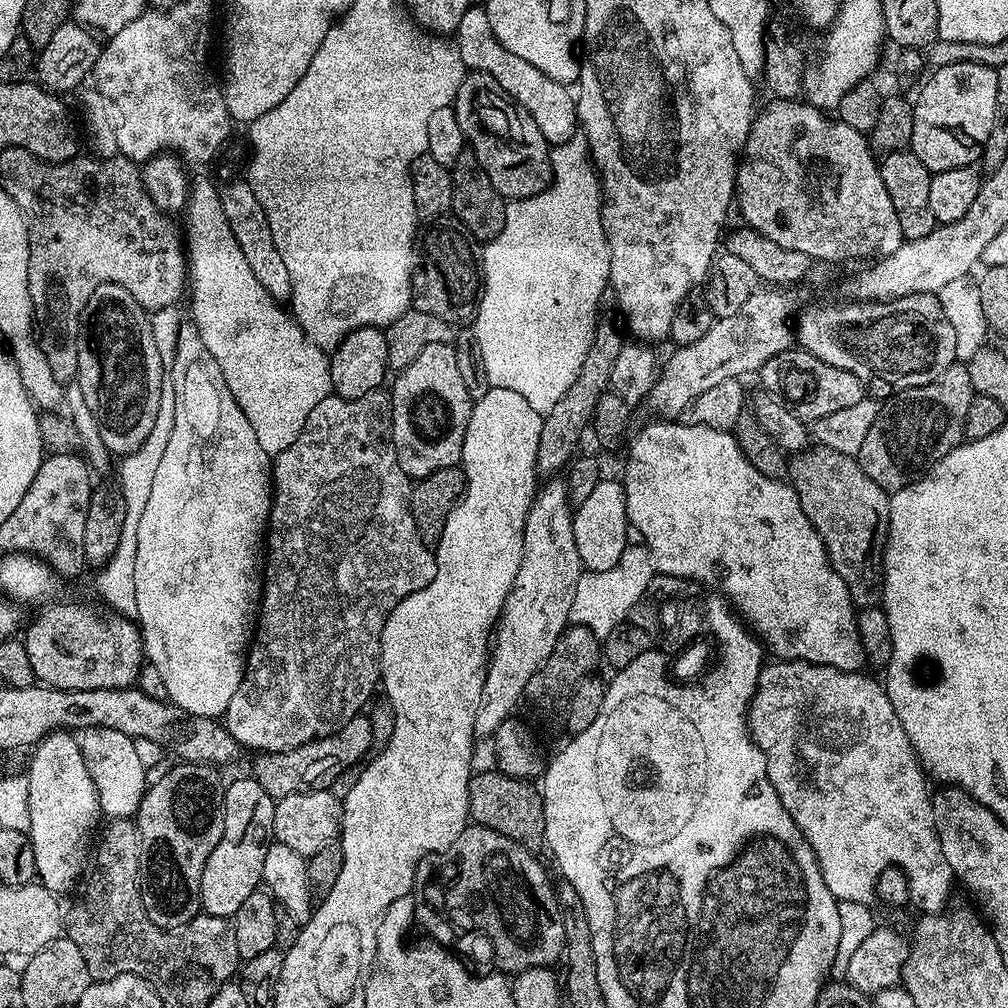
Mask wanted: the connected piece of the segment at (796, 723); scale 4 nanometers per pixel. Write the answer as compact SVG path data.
M777 659L775 662L765 663L764 669L760 671L756 693L748 704L748 733L751 734L758 750L764 755L766 774L774 790L782 798L782 806L786 806L790 818L794 818L794 822L802 830L806 842L810 842L818 858L822 878L826 878L826 886L830 886L830 894L834 894L836 900L849 900L871 905L872 902L868 898L868 876L877 876L876 872L882 874L886 866L897 864L910 882L911 903L924 908L923 911L938 914L947 907L946 902L950 896L952 884L954 888L954 877L942 854L942 846L934 826L930 788L924 785L926 773L920 761L916 759L916 752L912 749L910 738L906 738L906 730L902 730L902 722L898 722L898 714L894 714L894 706L888 697L887 688L879 679L871 680L870 677L864 675L860 672L843 672L825 664L811 664L805 660Z

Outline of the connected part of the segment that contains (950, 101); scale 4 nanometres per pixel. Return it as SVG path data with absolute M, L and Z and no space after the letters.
M954 62L931 74L912 104L914 130L910 151L933 174L975 165L983 157L984 143L996 123L998 71L978 62Z

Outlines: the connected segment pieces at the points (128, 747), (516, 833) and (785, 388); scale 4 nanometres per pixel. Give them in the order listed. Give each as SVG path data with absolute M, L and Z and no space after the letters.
M85 728L79 741L86 770L94 780L94 790L98 792L101 813L108 818L135 817L146 791L146 776L135 749L135 740L118 730Z
M477 771L468 784L468 815L475 823L486 826L498 834L506 834L523 848L540 850L545 847L544 797L541 789L528 780L507 776L505 772Z
M789 350L770 358L758 371L763 391L772 392L794 414L794 418L811 422L826 418L826 414L835 414L845 406L854 406L854 402L865 399L866 386L850 370L830 366L814 354L803 350Z

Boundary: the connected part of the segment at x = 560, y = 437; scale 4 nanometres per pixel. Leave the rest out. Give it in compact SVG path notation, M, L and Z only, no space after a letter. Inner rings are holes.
M599 323L596 327L594 342L591 343L590 351L582 362L578 372L578 378L574 380L570 389L566 390L562 398L558 400L554 409L543 415L543 426L539 438L538 458L536 459L537 471L545 476L554 476L563 471L573 459L575 450L582 431L587 431L592 421L592 414L597 406L597 400L610 386L610 374L613 373L615 359L624 343L624 337L612 324Z

